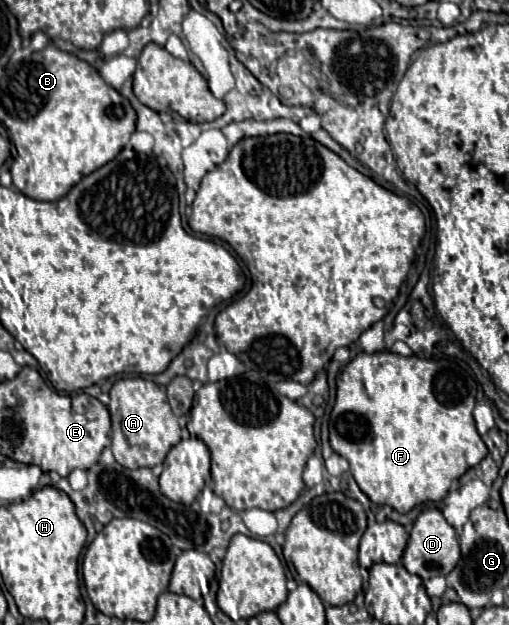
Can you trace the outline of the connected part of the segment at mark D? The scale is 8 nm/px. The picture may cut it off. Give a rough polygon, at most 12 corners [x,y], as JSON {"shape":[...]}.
{"shape":[[435,507],[413,523],[403,565],[421,579],[449,575],[461,557]]}

